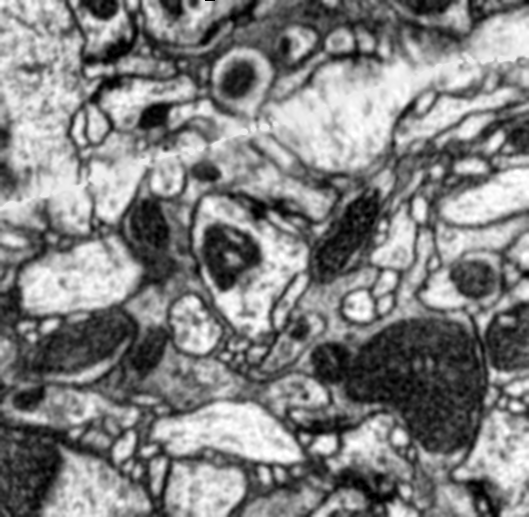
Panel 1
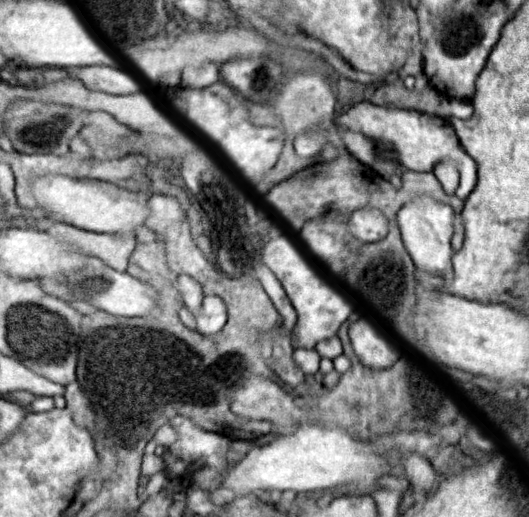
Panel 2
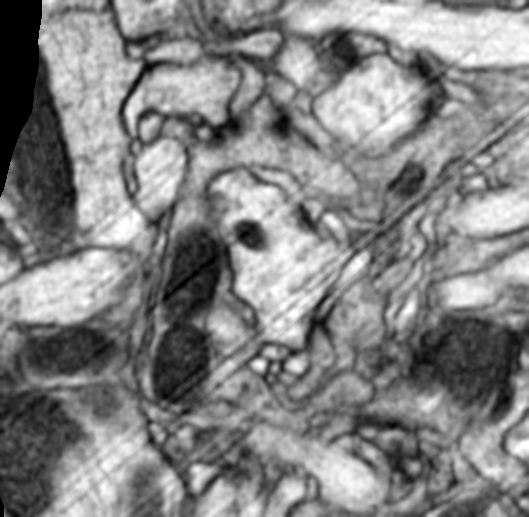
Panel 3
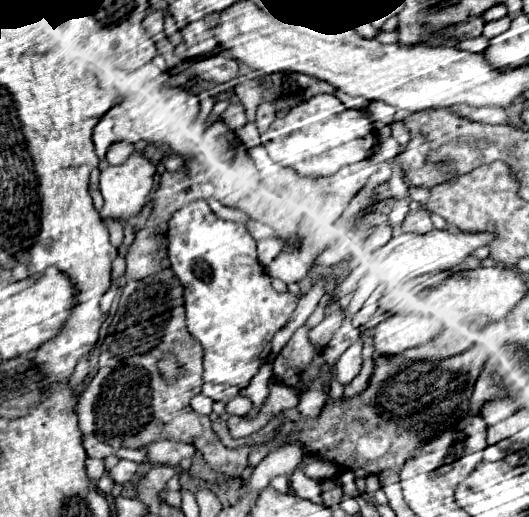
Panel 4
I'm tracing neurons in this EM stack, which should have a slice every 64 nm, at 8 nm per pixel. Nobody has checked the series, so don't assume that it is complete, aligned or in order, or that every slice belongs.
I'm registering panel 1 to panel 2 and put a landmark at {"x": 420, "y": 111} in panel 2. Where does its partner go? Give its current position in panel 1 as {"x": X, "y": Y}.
{"x": 132, "y": 76}

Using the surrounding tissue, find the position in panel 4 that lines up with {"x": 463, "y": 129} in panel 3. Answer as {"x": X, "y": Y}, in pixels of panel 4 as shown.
{"x": 409, "y": 170}

